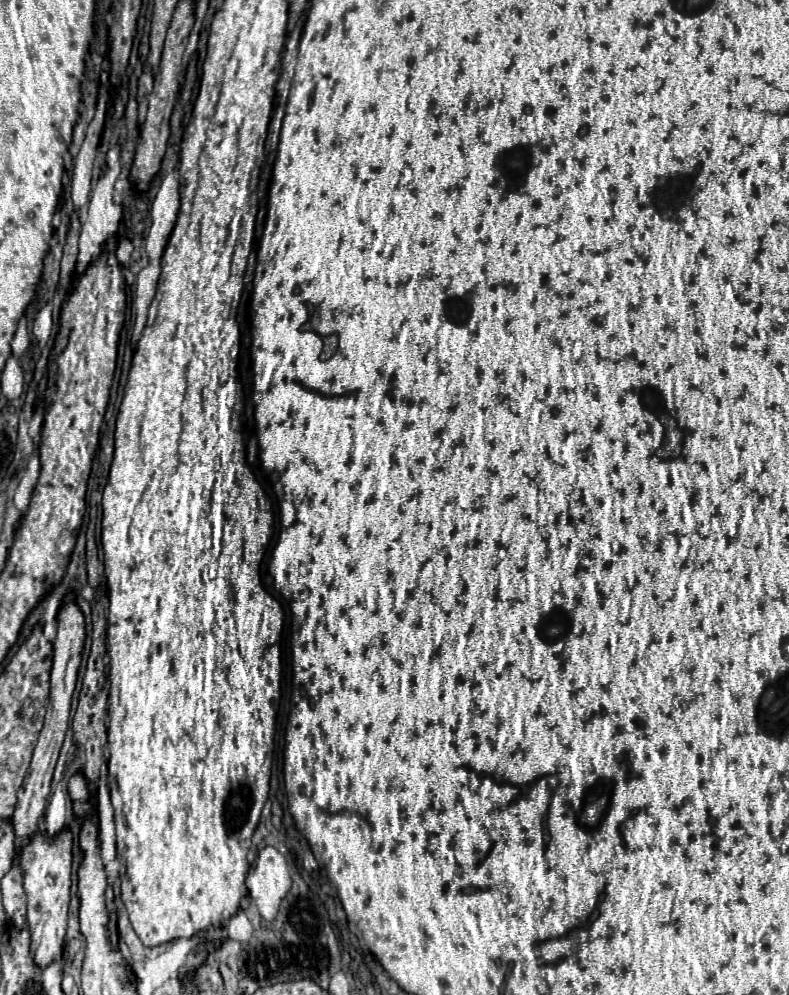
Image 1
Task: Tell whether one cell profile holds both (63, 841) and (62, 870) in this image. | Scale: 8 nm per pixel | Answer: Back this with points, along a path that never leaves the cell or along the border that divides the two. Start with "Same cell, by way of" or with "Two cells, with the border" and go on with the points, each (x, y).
Same cell, by way of (59, 861)

